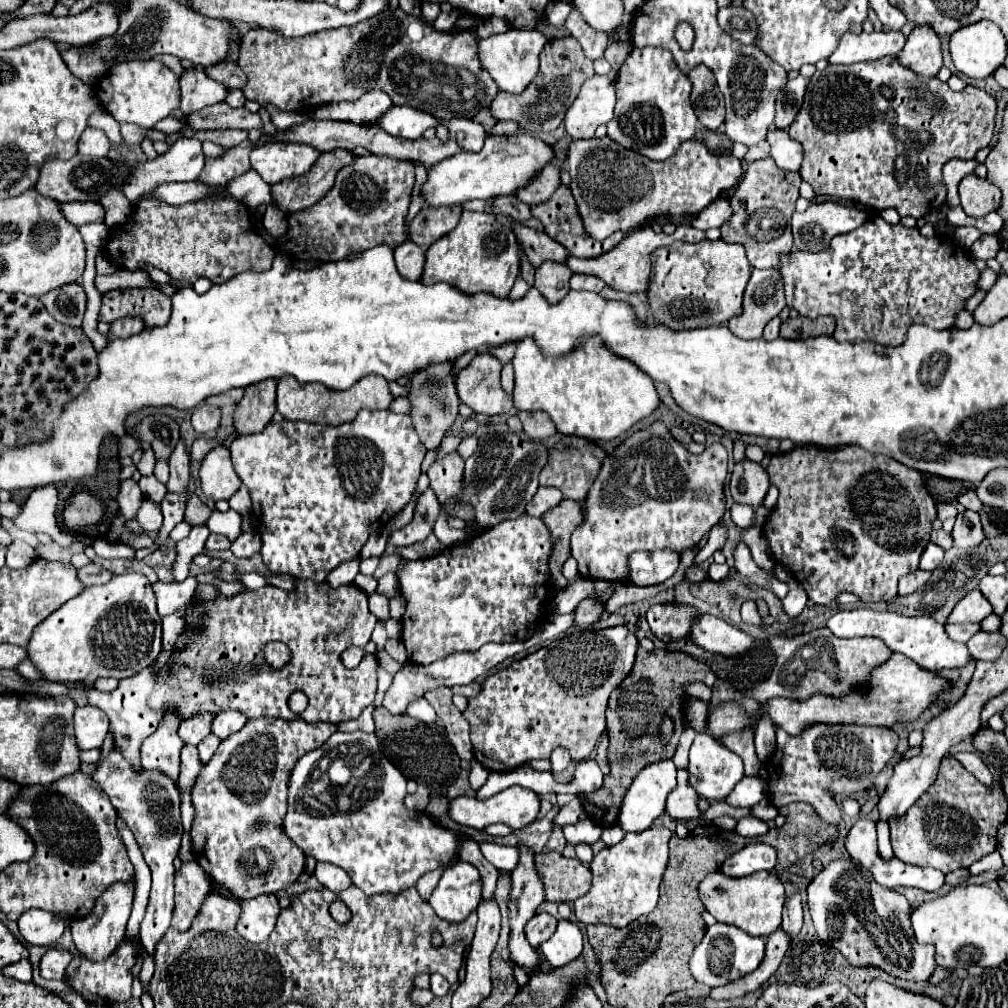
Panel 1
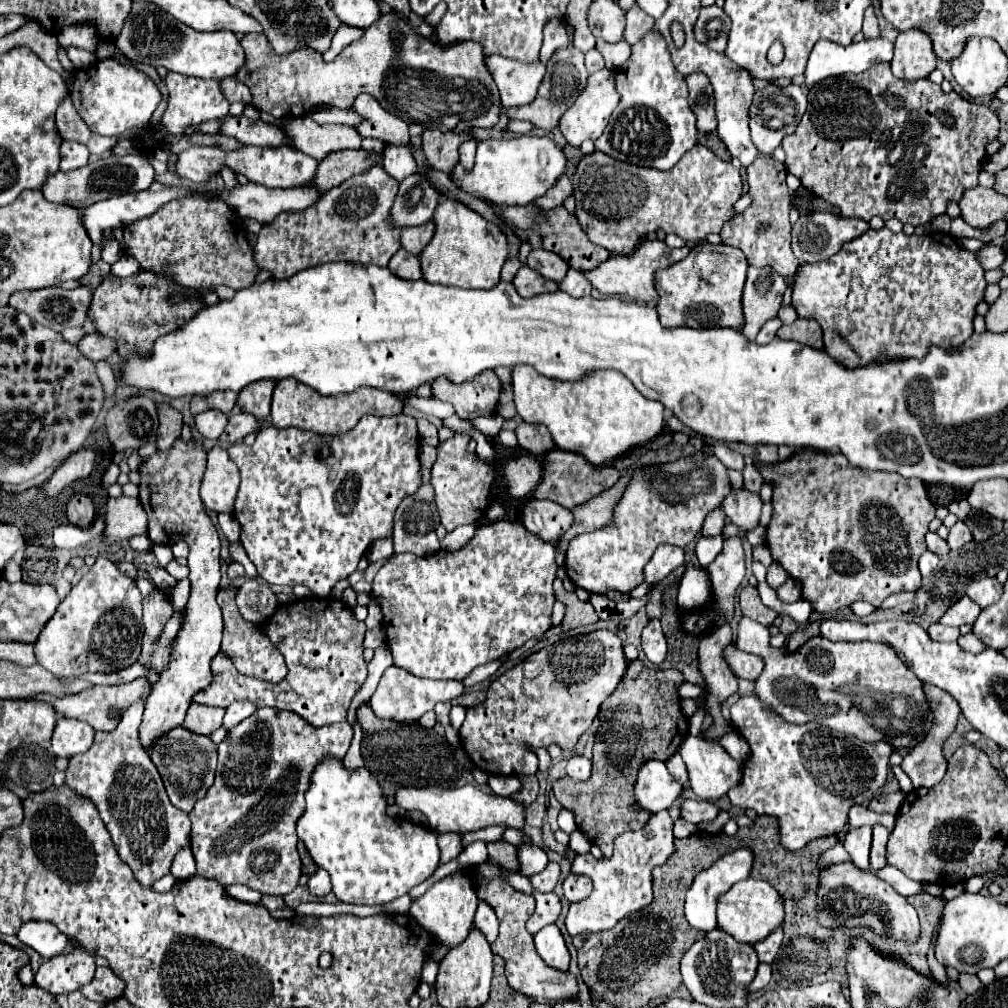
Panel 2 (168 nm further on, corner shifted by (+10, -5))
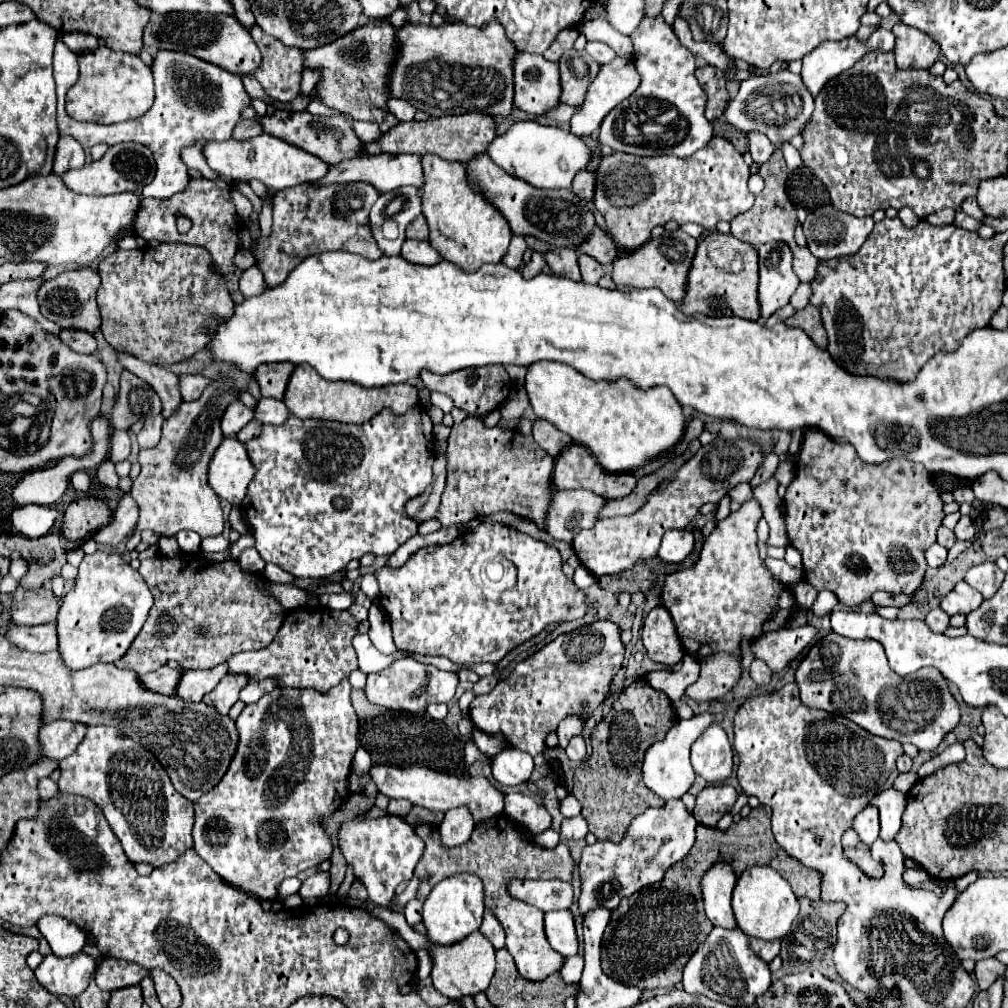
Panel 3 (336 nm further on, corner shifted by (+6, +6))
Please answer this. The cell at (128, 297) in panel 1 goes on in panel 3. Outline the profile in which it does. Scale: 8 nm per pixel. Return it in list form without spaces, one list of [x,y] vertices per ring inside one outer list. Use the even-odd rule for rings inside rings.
[[[159,243],[135,251],[117,249],[101,259],[97,271],[101,277],[97,305],[101,311],[101,331],[107,343],[115,351],[127,351],[149,363],[171,365],[193,357],[207,343],[203,329],[211,327],[215,319],[227,319],[233,315],[233,301],[223,277],[211,271],[209,253],[195,245]]]

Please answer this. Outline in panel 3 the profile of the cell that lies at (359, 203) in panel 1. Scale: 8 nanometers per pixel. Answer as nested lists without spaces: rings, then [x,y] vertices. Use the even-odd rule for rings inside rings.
[[[343,183],[313,189],[309,185],[295,185],[273,195],[273,229],[267,237],[259,235],[251,241],[249,251],[257,259],[269,287],[279,285],[305,257],[323,251],[347,251],[365,259],[381,259],[379,245],[371,237],[371,225],[367,225],[367,213],[379,199],[373,185],[367,183]]]

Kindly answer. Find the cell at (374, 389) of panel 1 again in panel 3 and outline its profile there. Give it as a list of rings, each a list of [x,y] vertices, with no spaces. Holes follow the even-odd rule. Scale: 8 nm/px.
[[[303,363],[297,365],[291,373],[287,391],[285,391],[285,405],[291,415],[299,419],[333,419],[341,423],[365,423],[369,417],[379,413],[383,407],[391,407],[393,413],[401,415],[407,409],[411,409],[417,403],[417,389],[413,385],[387,385],[383,389],[363,389],[355,383],[343,383],[343,381],[325,381],[311,365]]]

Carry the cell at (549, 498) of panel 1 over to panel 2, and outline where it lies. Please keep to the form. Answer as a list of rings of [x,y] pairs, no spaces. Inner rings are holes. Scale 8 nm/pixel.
[[[531,498],[525,504],[521,520],[523,520],[525,528],[531,534],[535,534],[543,542],[549,542],[549,544],[555,546],[557,564],[563,566],[565,554],[559,550],[559,540],[571,528],[571,524],[573,524],[573,512],[569,508],[565,508],[565,506],[561,506],[561,504],[555,504],[555,502]]]

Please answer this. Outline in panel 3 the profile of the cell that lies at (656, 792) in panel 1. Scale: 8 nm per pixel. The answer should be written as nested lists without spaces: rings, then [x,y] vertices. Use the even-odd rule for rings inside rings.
[[[709,713],[693,715],[691,719],[679,721],[677,725],[673,725],[663,741],[657,741],[649,747],[643,761],[643,781],[653,793],[657,793],[667,801],[667,799],[679,799],[689,791],[695,779],[695,771],[689,763],[689,749],[693,741],[703,733],[703,729],[709,727],[709,723],[713,723],[713,717]]]

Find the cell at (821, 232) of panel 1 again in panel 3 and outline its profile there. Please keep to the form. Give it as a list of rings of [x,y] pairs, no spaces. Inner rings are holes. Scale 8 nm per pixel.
[[[823,205],[823,207],[807,213],[807,219],[803,221],[803,233],[807,237],[807,249],[815,257],[819,257],[821,261],[855,253],[863,245],[863,241],[871,233],[871,229],[873,229],[873,219],[871,217],[857,219],[849,213],[843,213],[843,211],[835,209],[833,205]]]

